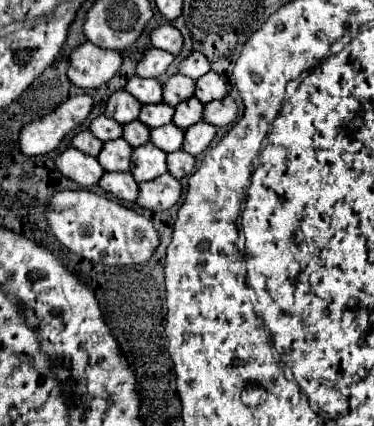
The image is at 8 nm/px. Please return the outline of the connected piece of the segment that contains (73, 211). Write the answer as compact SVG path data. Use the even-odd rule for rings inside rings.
M81 189L81 191L55 193L47 207L47 221L53 235L69 251L93 263L119 265L119 267L147 263L159 245L159 233L153 227L151 219L93 191Z

